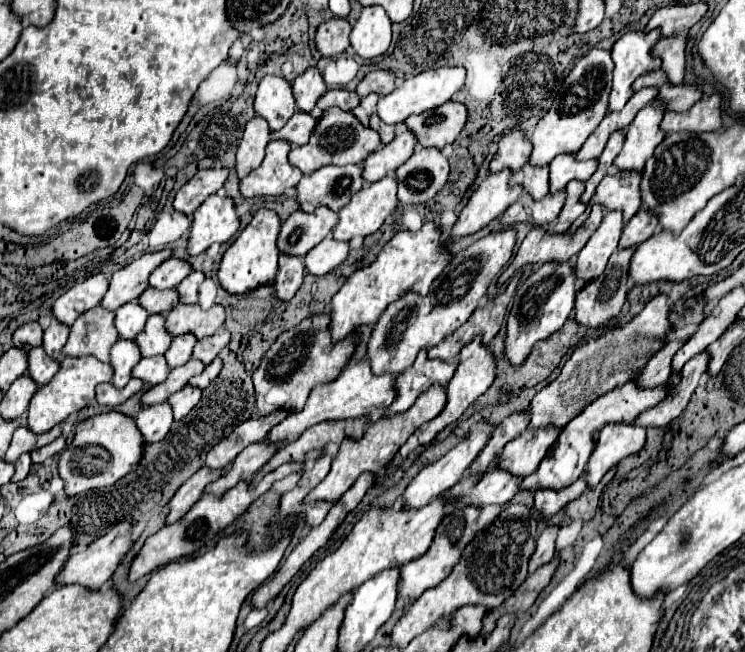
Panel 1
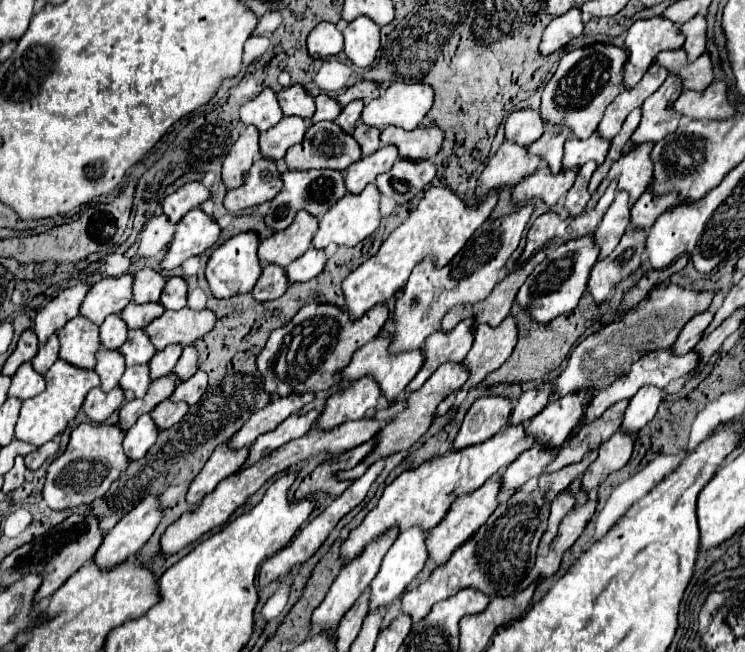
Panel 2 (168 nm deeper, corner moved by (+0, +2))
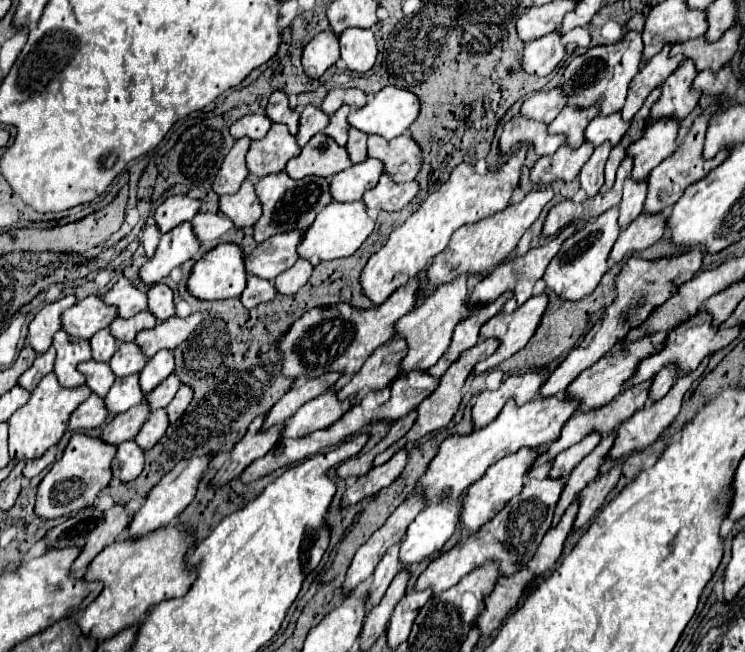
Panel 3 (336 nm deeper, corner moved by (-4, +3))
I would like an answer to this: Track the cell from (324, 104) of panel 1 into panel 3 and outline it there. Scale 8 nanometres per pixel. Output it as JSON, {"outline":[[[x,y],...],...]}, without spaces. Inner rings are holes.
{"outline":[[[308,105],[302,113],[300,113],[300,125],[298,125],[298,147],[306,145],[310,137],[314,137],[316,133],[320,133],[328,123],[328,115],[322,113],[318,107]]]}

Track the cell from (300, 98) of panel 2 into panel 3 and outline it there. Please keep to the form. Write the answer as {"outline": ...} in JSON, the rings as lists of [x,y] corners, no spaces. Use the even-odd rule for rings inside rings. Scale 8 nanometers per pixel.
{"outline":[[[274,91],[268,99],[268,105],[264,107],[264,113],[268,119],[272,119],[274,123],[282,123],[288,127],[290,135],[298,133],[298,113],[294,113],[288,107],[288,95],[284,95],[282,91]]]}

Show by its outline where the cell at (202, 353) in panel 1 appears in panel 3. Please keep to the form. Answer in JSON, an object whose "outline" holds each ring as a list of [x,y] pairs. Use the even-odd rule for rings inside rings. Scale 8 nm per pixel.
{"outline":[[[170,375],[158,389],[154,389],[152,393],[148,393],[148,395],[144,397],[146,403],[148,403],[148,409],[154,411],[154,409],[168,407],[168,403],[170,403],[172,397],[176,395],[178,387],[180,387],[180,381],[178,381],[174,375]]]}

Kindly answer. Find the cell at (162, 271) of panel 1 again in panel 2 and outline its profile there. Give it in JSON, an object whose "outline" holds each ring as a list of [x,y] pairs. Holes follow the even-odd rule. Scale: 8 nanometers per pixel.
{"outline":[[[144,268],[134,274],[134,302],[156,302],[166,286],[166,276],[158,270]]]}

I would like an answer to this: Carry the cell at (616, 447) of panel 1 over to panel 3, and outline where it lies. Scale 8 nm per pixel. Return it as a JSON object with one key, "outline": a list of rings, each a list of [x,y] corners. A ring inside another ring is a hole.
{"outline":[[[662,367],[662,371],[658,371],[658,375],[654,377],[654,383],[650,389],[650,399],[652,401],[662,399],[674,385],[676,377],[678,377],[678,371],[674,371],[674,367]]]}

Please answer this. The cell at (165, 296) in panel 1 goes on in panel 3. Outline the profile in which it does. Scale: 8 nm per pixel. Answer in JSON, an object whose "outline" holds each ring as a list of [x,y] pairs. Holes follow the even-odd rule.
{"outline":[[[142,311],[130,319],[120,319],[120,317],[114,319],[108,329],[116,341],[130,343],[130,341],[134,341],[136,333],[140,333],[144,329],[152,329],[152,327],[156,327],[154,315],[150,315],[148,311]]]}

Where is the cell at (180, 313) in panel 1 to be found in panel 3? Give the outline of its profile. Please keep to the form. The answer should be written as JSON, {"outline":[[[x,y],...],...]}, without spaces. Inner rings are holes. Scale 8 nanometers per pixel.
{"outline":[[[192,313],[184,319],[180,317],[170,317],[164,323],[158,323],[154,329],[140,331],[134,339],[134,343],[140,347],[140,351],[146,357],[152,357],[160,349],[176,349],[180,343],[188,339],[188,335],[200,325],[202,315]]]}

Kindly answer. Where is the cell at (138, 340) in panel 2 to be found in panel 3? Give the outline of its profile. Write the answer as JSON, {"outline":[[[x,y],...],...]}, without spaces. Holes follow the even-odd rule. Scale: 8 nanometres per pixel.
{"outline":[[[118,343],[116,353],[110,359],[110,369],[114,371],[114,377],[128,377],[140,373],[144,365],[146,359],[134,343]]]}

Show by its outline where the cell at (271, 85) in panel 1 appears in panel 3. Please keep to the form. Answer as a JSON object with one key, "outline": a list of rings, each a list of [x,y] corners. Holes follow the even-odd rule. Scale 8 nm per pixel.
{"outline":[[[256,113],[256,115],[246,115],[246,117],[238,119],[230,127],[230,133],[232,133],[234,139],[248,137],[248,139],[256,141],[256,139],[262,139],[268,133],[270,125],[272,125],[272,121],[264,113]]]}

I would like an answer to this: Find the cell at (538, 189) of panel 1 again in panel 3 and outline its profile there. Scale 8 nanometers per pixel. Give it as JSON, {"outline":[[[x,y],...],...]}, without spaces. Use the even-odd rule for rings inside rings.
{"outline":[[[564,107],[562,113],[550,123],[550,133],[566,133],[566,145],[580,147],[584,143],[584,129],[590,119],[594,119],[598,111],[594,107],[574,111],[574,107]]]}

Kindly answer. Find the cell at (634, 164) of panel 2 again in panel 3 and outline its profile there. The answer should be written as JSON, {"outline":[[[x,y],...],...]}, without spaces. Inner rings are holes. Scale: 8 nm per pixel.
{"outline":[[[662,119],[662,123],[650,123],[636,143],[632,143],[626,151],[628,157],[634,159],[632,179],[642,181],[648,173],[666,159],[676,149],[676,133],[678,133],[676,119]]]}

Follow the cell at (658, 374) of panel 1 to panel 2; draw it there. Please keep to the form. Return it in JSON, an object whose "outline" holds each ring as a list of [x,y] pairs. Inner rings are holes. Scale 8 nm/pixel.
{"outline":[[[706,310],[706,312],[698,314],[698,316],[694,316],[694,318],[682,328],[682,332],[678,334],[678,338],[676,338],[676,342],[672,344],[670,350],[672,350],[674,354],[678,354],[678,356],[690,352],[690,350],[698,344],[702,332],[704,332],[706,326],[712,322],[712,318],[714,318],[714,312],[712,312],[712,310]]]}

